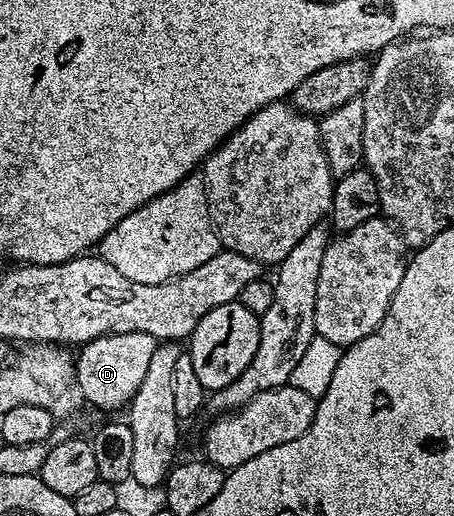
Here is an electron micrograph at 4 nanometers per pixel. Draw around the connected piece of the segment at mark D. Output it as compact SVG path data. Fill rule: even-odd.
M114 333L83 344L79 348L80 355L78 351L74 359L75 390L80 390L81 397L92 407L101 407L104 411L127 408L146 377L146 368L150 366L150 357L154 357L157 342L150 333Z

